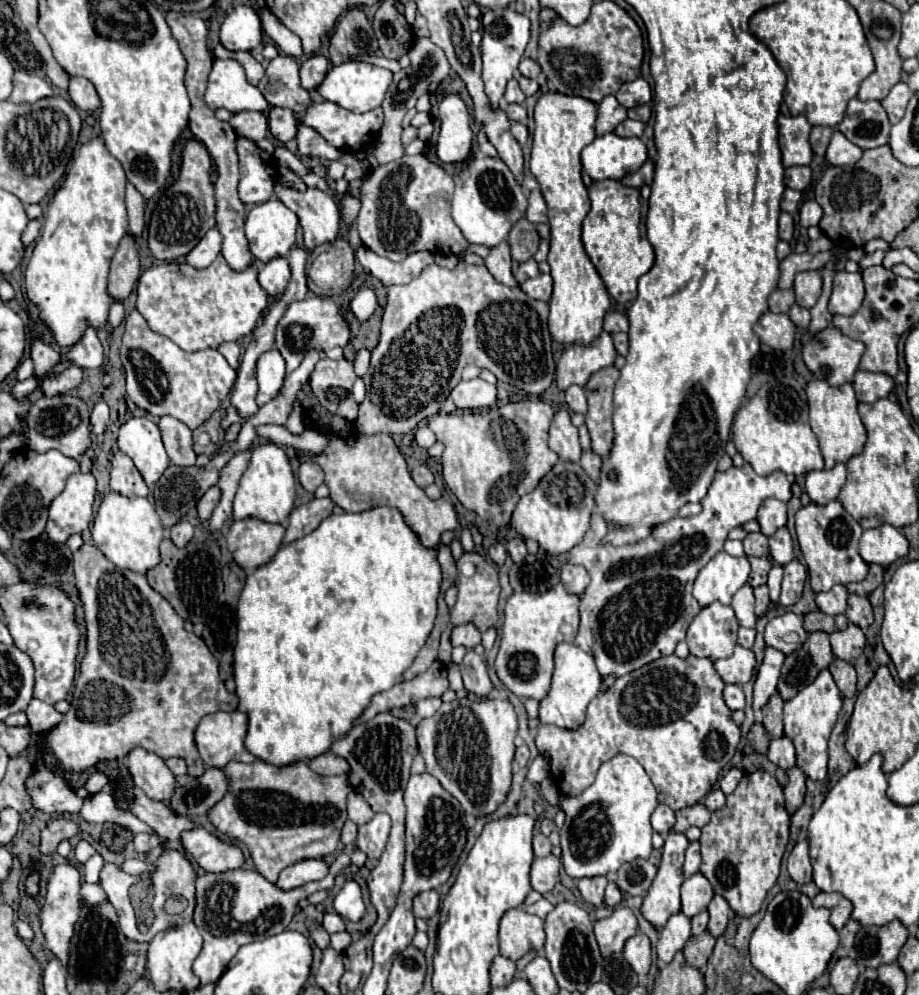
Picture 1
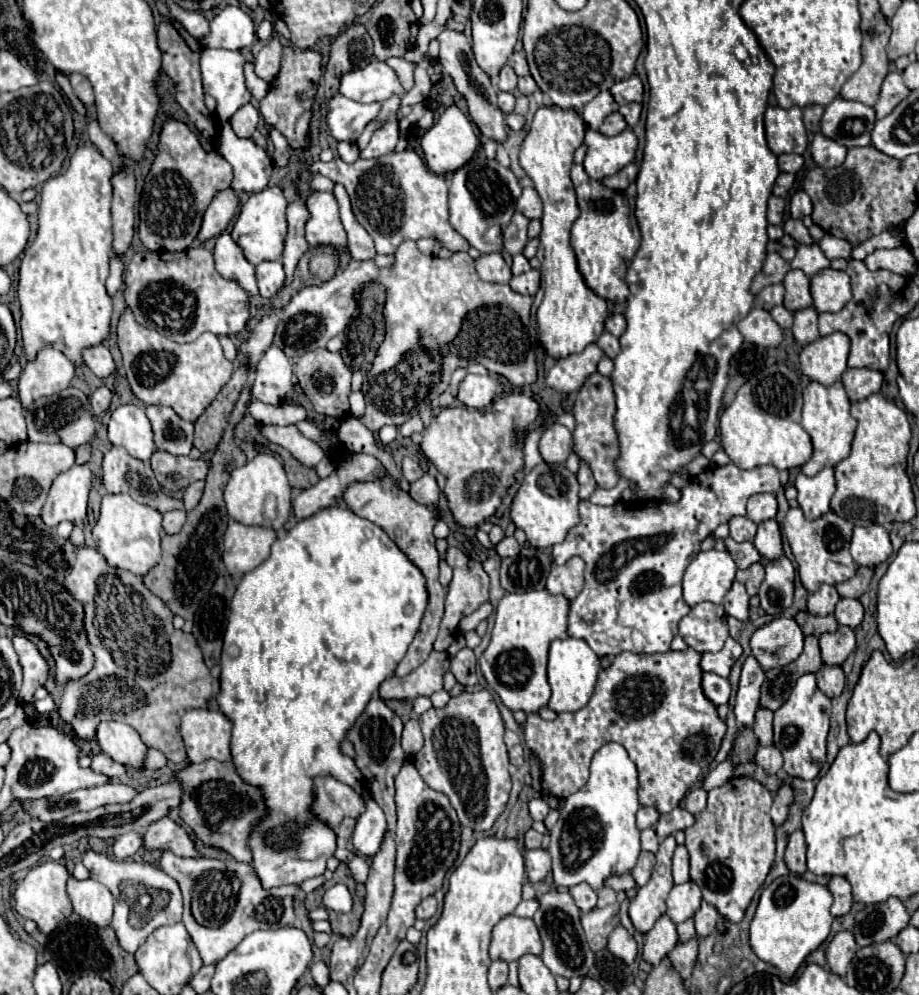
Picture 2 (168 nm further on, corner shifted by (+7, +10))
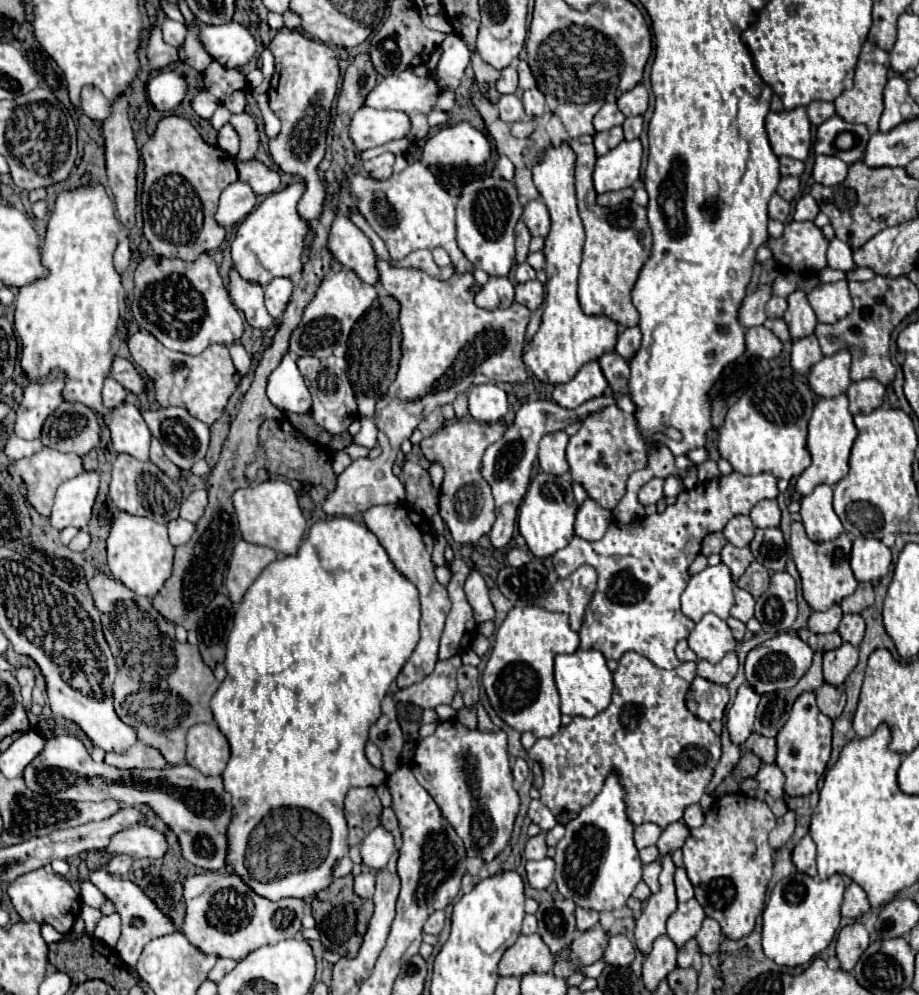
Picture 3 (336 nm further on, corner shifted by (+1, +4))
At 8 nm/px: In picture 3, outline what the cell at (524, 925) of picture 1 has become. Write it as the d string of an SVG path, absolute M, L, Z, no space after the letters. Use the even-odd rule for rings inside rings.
M519 934L517 942L505 950L499 962L499 974L519 978L529 972L549 972L553 964L555 958L539 934Z

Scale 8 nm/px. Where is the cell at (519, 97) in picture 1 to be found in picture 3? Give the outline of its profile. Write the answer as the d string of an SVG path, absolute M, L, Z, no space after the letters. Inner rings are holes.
M507 66L501 70L501 78L497 80L497 92L499 94L515 94L517 92L517 68Z

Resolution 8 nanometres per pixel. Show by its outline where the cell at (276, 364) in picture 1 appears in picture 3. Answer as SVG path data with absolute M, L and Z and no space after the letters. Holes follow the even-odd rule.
M287 352L279 366L269 374L267 398L271 404L285 412L309 412L311 394L303 382L303 376L295 364L295 358Z

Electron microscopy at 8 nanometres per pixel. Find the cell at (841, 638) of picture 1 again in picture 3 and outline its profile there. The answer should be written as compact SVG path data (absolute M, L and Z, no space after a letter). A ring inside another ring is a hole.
M843 642L843 646L839 646L835 650L827 650L823 654L825 680L829 684L841 686L845 682L845 678L849 676L849 672L855 668L857 658L859 658L859 650L849 642Z

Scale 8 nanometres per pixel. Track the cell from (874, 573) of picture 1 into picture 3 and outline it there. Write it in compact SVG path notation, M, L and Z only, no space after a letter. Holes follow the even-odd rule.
M859 582L857 590L855 590L851 596L843 598L841 608L843 608L845 614L847 614L847 612L855 612L855 614L859 614L859 612L865 610L867 606L871 606L873 600L875 600L873 584L871 584L871 582Z

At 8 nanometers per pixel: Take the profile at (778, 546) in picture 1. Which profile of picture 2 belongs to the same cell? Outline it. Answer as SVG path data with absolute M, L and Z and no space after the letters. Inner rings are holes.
M765 520L757 526L757 534L753 538L753 546L767 560L777 560L783 556L781 546L781 530L777 520Z

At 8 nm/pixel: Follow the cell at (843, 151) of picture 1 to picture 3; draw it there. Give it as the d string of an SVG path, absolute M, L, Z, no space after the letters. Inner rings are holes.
M817 156L813 166L813 178L825 186L833 186L845 180L847 176L847 164L841 162L841 158L833 156Z

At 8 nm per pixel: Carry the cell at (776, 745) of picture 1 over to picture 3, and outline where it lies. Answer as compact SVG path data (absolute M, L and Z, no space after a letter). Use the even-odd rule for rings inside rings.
M763 764L755 778L759 782L759 788L765 790L767 794L771 794L773 798L781 798L783 796L785 774L781 774L777 764Z

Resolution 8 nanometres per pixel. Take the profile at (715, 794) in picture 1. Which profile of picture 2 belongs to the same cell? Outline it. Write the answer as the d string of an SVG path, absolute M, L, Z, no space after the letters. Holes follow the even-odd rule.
M693 788L687 796L685 796L685 808L691 812L691 814L697 814L705 808L707 804L707 792L703 788Z

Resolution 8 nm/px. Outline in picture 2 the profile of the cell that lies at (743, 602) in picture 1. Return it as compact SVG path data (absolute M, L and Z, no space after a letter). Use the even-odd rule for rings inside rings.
M733 582L731 590L725 594L721 604L729 616L733 616L737 620L747 620L747 616L749 616L749 594L743 588L743 584Z

